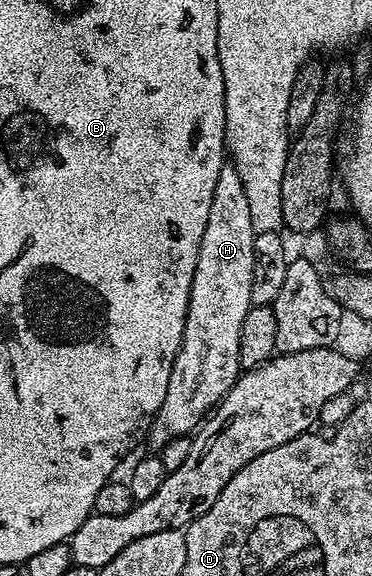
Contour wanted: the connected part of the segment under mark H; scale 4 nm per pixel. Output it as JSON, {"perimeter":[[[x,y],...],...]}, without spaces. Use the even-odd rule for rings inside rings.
{"perimeter":[[[227,163],[219,171],[219,180],[215,183],[215,195],[211,199],[211,211],[207,215],[207,231],[203,231],[203,243],[199,243],[199,259],[195,263],[195,279],[191,283],[191,295],[189,296],[189,306],[187,307],[187,319],[183,327],[183,339],[179,351],[175,355],[175,363],[171,367],[171,379],[167,383],[167,395],[163,395],[163,407],[159,407],[156,417],[151,422],[151,428],[147,438],[148,444],[153,444],[157,451],[161,451],[169,441],[176,437],[188,437],[212,414],[213,410],[220,405],[221,400],[231,391],[231,387],[241,376],[243,368],[240,363],[240,332],[243,329],[243,321],[247,317],[250,306],[253,305],[251,299],[251,279],[253,278],[253,268],[255,267],[255,251],[253,250],[253,238],[255,230],[251,223],[251,206],[247,204],[247,191],[243,191],[243,179],[239,179],[239,171],[231,163]]]}

